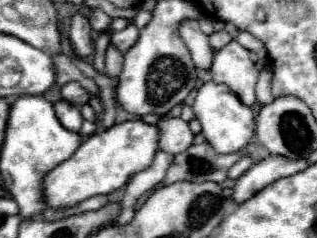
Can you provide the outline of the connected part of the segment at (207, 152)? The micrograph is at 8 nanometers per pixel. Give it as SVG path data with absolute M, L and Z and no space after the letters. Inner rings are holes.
M199 142L175 156L163 184L173 182L225 182L229 168L241 158L239 152L235 154L217 154L211 144Z

